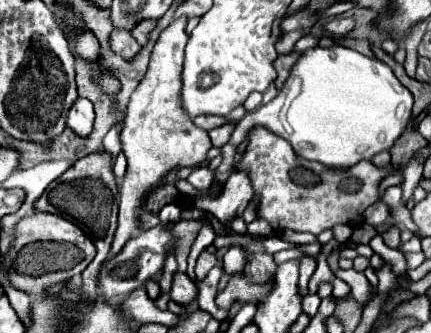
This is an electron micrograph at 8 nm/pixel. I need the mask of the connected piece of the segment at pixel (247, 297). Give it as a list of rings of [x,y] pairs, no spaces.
[[[236,273],[236,275],[232,275],[228,287],[220,295],[216,295],[216,303],[218,303],[218,307],[224,307],[224,309],[230,309],[230,305],[236,301],[240,305],[246,305],[250,301],[258,303],[260,299],[264,299],[264,295],[268,295],[272,291],[272,287],[274,287],[272,283],[252,285],[252,283],[248,283],[248,279],[244,279],[242,273]]]

